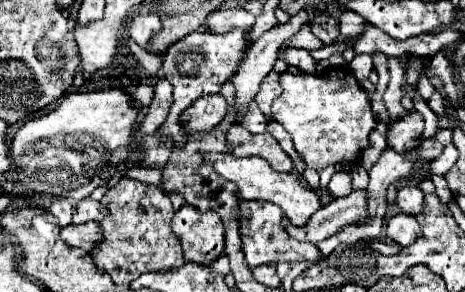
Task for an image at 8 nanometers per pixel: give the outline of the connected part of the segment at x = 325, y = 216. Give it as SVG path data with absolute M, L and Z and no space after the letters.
M357 190L357 192L351 192L349 196L335 198L329 206L321 208L309 220L307 226L297 227L289 222L287 216L283 216L283 226L292 238L317 244L337 234L337 230L347 224L363 224L365 208L367 208L365 202L367 202L367 192Z

